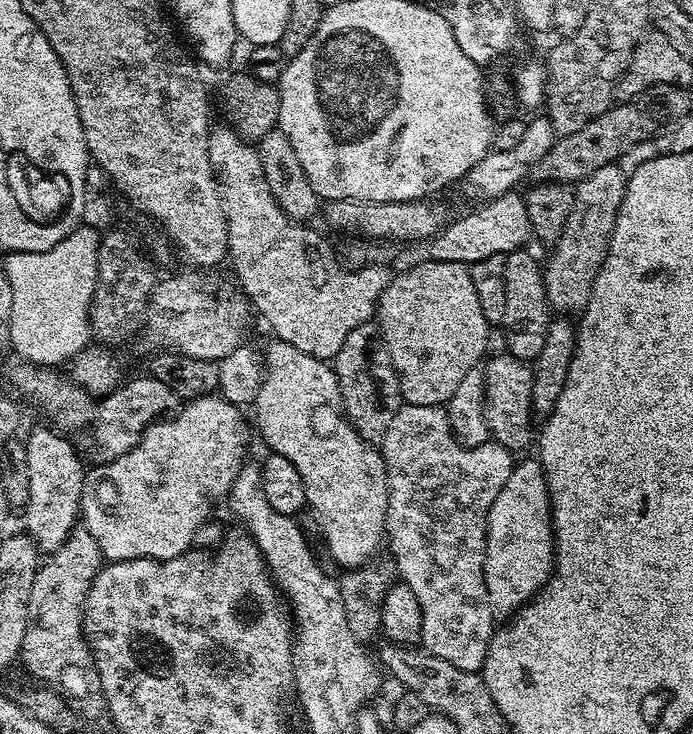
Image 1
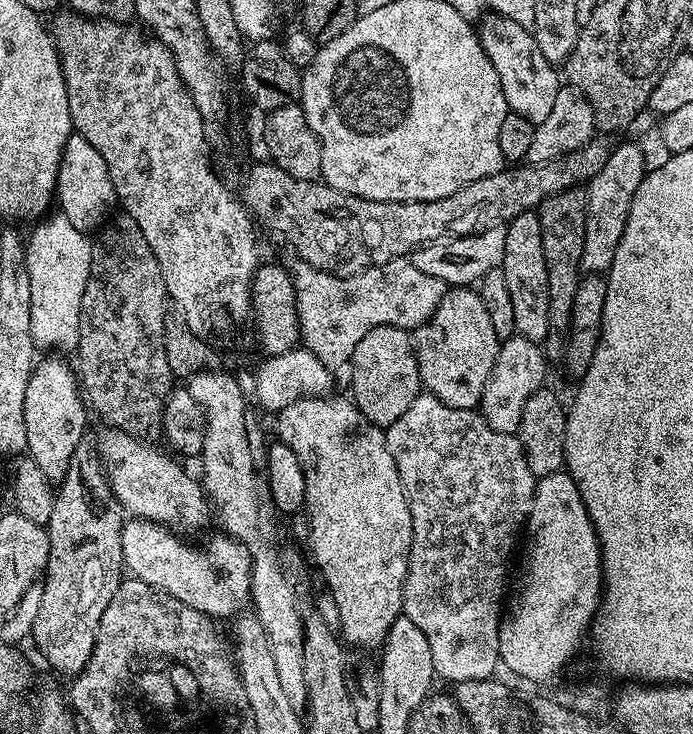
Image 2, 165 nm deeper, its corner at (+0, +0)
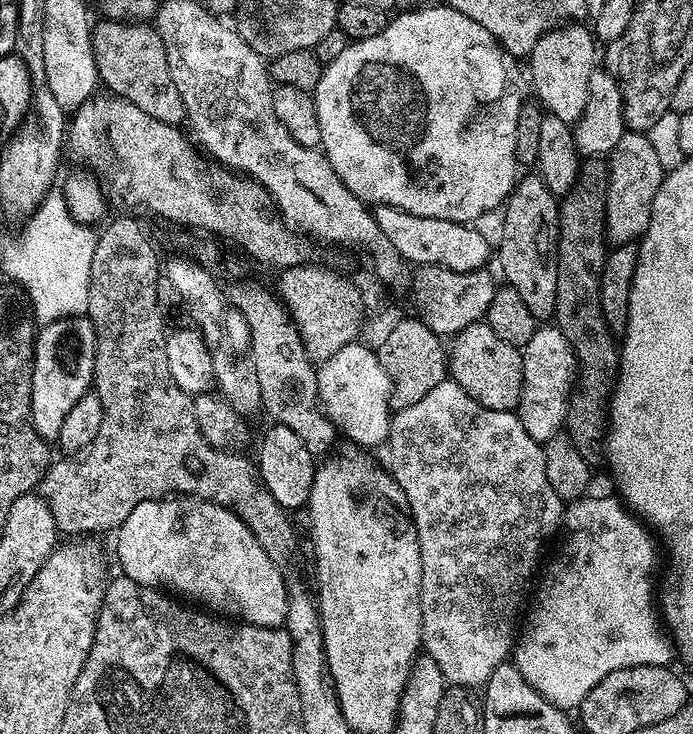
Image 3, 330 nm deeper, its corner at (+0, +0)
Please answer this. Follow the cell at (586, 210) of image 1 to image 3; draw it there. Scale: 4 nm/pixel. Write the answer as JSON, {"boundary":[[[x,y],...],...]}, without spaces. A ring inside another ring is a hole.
{"boundary":[[[631,130],[625,131],[622,138],[618,138],[618,146],[614,146],[614,150],[607,157],[608,162],[608,189],[606,190],[606,218],[604,219],[604,234],[609,245],[615,246],[617,244],[631,244],[639,241],[640,237],[644,235],[644,231],[650,226],[650,210],[654,206],[654,194],[658,194],[658,186],[662,186],[665,178],[665,170],[658,163],[658,157],[654,146],[650,146],[650,138],[647,134],[642,132],[633,132]]]}

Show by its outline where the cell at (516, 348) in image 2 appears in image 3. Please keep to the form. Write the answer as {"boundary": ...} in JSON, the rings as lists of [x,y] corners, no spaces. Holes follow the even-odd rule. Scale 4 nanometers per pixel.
{"boundary":[[[555,326],[537,327],[534,338],[526,342],[520,353],[522,358],[522,394],[518,415],[530,438],[547,442],[565,427],[568,419],[568,401],[572,399],[574,385],[578,380],[576,356],[570,342]]]}

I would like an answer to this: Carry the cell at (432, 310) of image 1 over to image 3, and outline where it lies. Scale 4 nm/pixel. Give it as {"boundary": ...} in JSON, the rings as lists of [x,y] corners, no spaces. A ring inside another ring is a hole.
{"boundary":[[[486,322],[466,326],[461,332],[451,337],[450,347],[447,349],[447,375],[474,402],[486,406],[490,410],[499,412],[513,411],[520,403],[522,394],[522,358],[521,349],[510,346],[490,330]]]}

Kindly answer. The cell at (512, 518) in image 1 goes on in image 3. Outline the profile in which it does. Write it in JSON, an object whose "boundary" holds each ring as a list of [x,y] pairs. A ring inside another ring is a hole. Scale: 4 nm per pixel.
{"boundary":[[[585,494],[579,500],[571,501],[565,507],[562,521],[564,541],[561,542],[560,549],[553,554],[552,561],[549,562],[548,569],[544,572],[544,577],[542,577],[543,572],[539,577],[539,580],[541,579],[540,589],[536,592],[536,601],[532,604],[532,613],[529,614],[528,621],[525,624],[523,621],[518,632],[518,643],[514,648],[514,663],[517,670],[522,674],[522,678],[526,678],[526,682],[530,682],[530,686],[534,686],[534,690],[538,690],[538,694],[542,694],[542,698],[546,698],[555,708],[565,710],[579,709],[580,703],[586,698],[586,694],[590,694],[590,690],[594,690],[594,686],[598,686],[598,682],[602,682],[602,678],[606,678],[606,674],[614,674],[614,670],[633,668],[634,666],[668,666],[673,663],[671,661],[672,656],[674,660],[674,644],[662,627],[661,617],[658,615],[658,604],[656,608],[656,584],[652,581],[656,576],[657,541],[655,539],[652,541],[648,537],[650,535],[649,529],[629,511],[623,500],[615,495],[612,495],[613,497],[592,495]]]}

